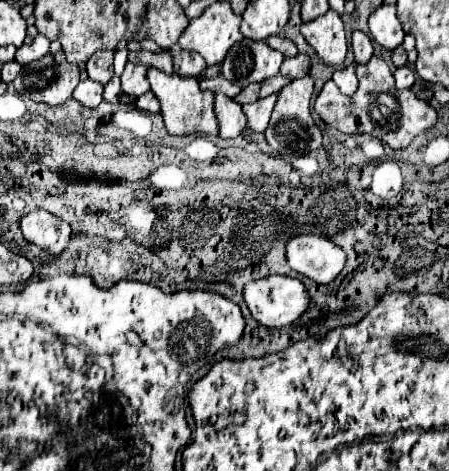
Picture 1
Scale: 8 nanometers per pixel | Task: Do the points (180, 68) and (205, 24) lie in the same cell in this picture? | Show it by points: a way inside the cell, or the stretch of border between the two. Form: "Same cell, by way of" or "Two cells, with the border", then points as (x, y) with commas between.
Two cells, with the border (177, 49), (190, 50), (191, 52), (199, 53), (205, 59), (205, 62), (207, 63), (208, 67)

